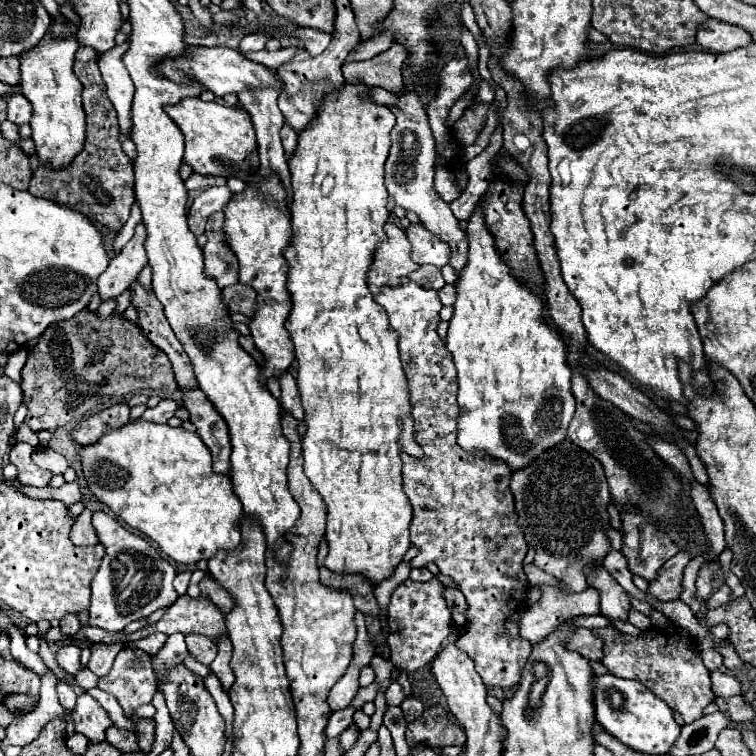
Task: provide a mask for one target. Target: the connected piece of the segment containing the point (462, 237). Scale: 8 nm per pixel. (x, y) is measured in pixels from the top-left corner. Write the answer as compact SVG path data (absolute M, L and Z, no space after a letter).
M404 92L398 98L398 104L392 108L396 114L396 126L392 128L392 148L390 156L386 160L386 188L392 200L406 208L414 210L422 224L434 232L438 238L442 238L446 244L450 244L450 266L458 272L466 266L466 232L460 228L458 220L454 218L450 206L438 198L434 192L434 160L436 160L436 142L432 136L432 130L428 126L428 116L414 92Z

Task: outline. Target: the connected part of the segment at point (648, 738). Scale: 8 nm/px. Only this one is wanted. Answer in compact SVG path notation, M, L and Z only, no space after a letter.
M612 674L594 676L594 716L596 722L622 744L646 754L666 754L680 736L680 726L672 718L672 710L640 682L616 678Z

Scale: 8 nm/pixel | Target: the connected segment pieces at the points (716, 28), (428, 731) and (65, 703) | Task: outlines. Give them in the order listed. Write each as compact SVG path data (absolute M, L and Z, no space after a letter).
M708 18L702 24L698 24L696 32L696 42L710 52L728 52L734 48L744 48L746 44L752 42L750 34L744 32L738 26L730 26L726 22Z
M440 706L428 708L418 720L408 724L406 728L406 742L408 744L426 744L430 748L444 748L444 746L464 746L464 728L452 724L448 714Z
M58 682L58 688L56 690L58 690L58 700L60 700L62 708L68 710L68 712L72 712L74 710L74 704L76 704L74 690L68 684L64 684L64 682Z

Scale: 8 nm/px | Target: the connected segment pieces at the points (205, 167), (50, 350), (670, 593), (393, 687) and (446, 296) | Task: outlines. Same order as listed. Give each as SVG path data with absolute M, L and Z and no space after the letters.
M200 98L180 100L178 104L168 104L164 110L184 134L184 162L190 164L194 174L238 176L240 180L248 180L258 170L258 144L246 110L202 102Z
M82 310L74 318L46 328L38 344L28 352L22 368L22 392L28 402L24 422L32 432L72 426L86 414L104 410L116 400L146 388L156 392L178 390L168 356L150 344L142 330L124 316L98 320L94 312Z
M678 552L676 556L672 556L658 572L658 578L654 578L652 582L648 582L648 594L660 602L672 602L678 596L678 584L682 582L682 572L688 564L688 554L686 552Z
M392 682L388 686L388 690L386 690L386 702L392 704L392 706L400 706L402 700L404 700L404 692L402 692L400 684L398 682Z
M446 284L444 288L438 290L438 298L444 306L452 306L456 300L456 286L454 284Z

